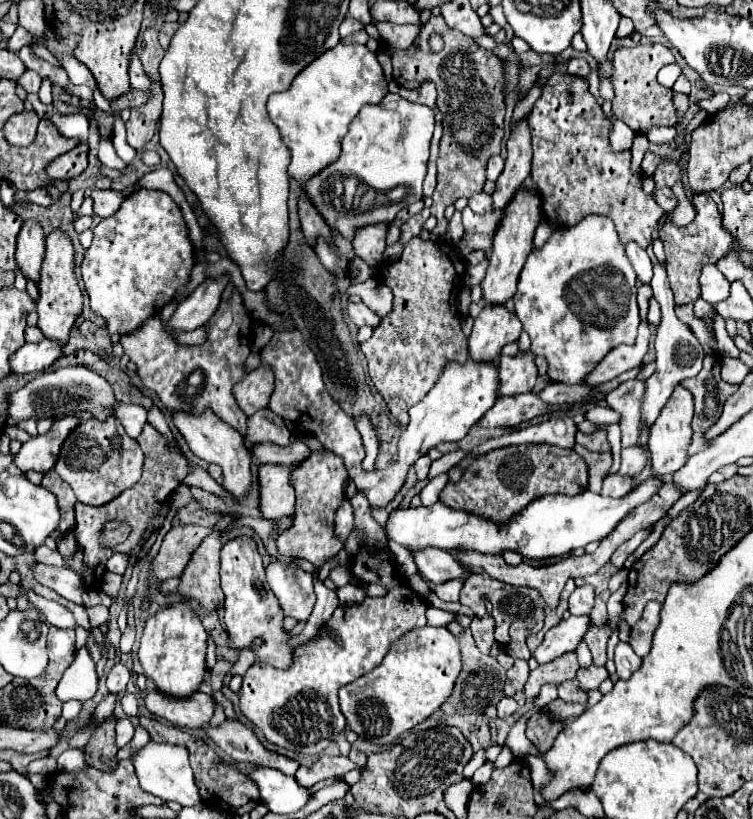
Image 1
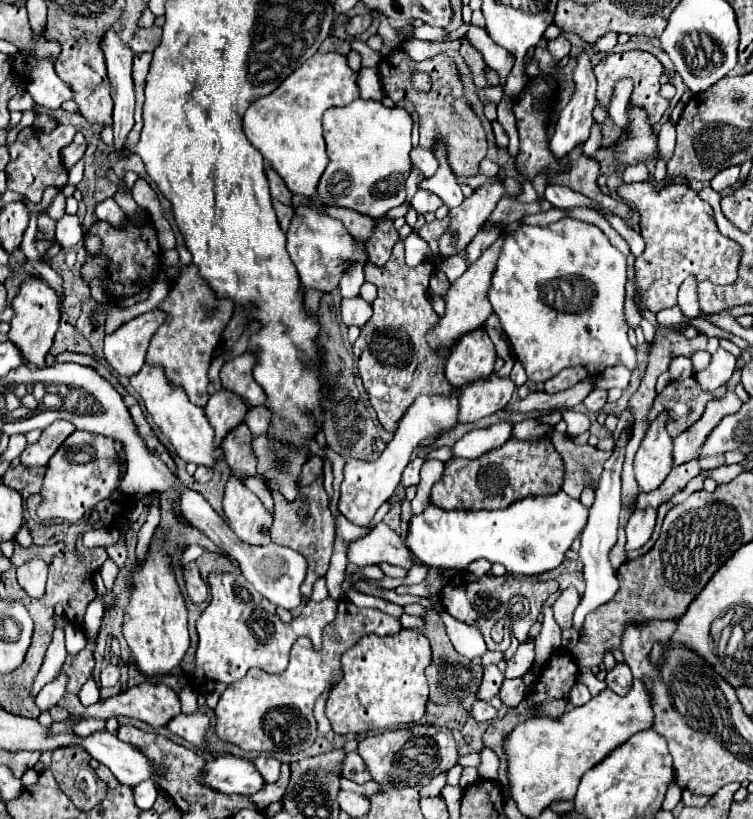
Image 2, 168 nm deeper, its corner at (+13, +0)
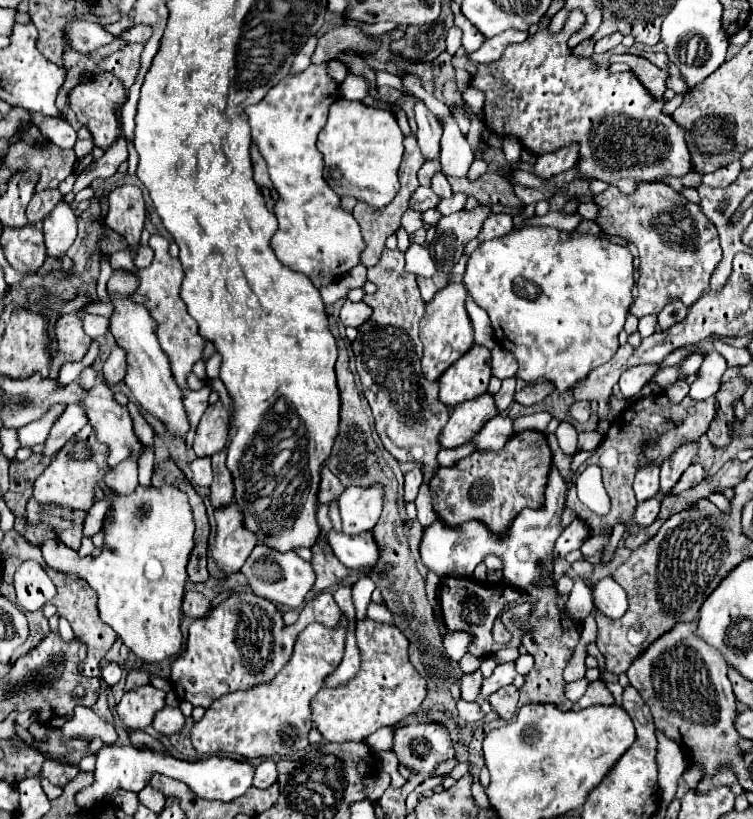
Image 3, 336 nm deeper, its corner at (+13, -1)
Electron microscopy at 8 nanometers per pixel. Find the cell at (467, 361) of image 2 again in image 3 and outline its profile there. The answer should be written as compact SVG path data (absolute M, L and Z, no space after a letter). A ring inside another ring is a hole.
M474 344L440 376L438 398L450 408L474 400L486 392L490 376L490 350Z

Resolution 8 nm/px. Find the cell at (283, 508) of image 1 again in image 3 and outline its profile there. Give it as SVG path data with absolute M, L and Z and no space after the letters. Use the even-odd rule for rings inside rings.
M236 504L218 508L214 518L216 536L212 544L212 558L224 574L234 574L244 566L256 546L256 536L242 526L242 514Z

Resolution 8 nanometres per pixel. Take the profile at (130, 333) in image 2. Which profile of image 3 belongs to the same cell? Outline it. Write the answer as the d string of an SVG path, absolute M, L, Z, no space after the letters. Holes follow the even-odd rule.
M114 346L110 358L104 362L104 382L106 384L116 384L122 382L126 376L126 352L118 346Z

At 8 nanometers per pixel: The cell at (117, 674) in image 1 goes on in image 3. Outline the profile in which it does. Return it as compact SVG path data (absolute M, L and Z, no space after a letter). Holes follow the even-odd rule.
M106 664L102 668L102 680L108 684L108 686L114 686L118 684L118 680L122 678L122 668L118 664Z

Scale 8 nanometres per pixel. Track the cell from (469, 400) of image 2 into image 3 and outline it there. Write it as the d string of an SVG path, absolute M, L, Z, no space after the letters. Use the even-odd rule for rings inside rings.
M482 394L472 402L464 402L450 412L450 420L444 426L440 434L440 448L458 448L462 444L468 444L480 428L494 418L496 406L494 406L494 396Z

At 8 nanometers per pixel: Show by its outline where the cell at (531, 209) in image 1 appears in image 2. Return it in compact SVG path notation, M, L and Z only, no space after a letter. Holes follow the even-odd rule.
M502 235L494 241L494 245L490 245L490 249L486 249L486 253L482 253L482 257L476 263L472 263L466 269L466 273L456 283L452 283L452 287L448 289L448 295L444 297L446 313L428 337L432 349L436 349L438 345L444 345L450 349L456 339L460 339L468 331L482 327L486 323L486 319L492 315L492 305L486 297L486 289L490 289L490 277L494 275L494 265L498 261L500 251L502 251Z

